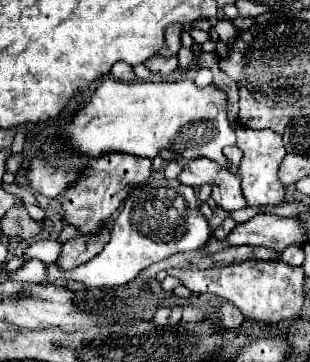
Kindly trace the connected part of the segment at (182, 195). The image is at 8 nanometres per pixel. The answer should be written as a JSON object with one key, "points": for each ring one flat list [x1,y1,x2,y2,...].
{"points":[[164,177,150,179,146,183,136,185,130,191,130,195,124,201,124,207,120,209,118,217,114,219,114,225,112,225,112,231,110,231,110,241,104,245,104,249,94,259,90,259,88,263,84,263,80,267,68,269,68,271,58,267,56,263,48,263,46,265,48,281,42,283,42,285,56,283,56,281,78,281,88,289,90,287,120,287,120,285,128,285,132,279,136,279,136,275,142,269,150,267,152,263,162,261,162,259,170,257,174,253,180,253,180,251,196,251,196,247,202,247,202,243,206,243,210,233,212,233,210,223,200,213,200,199,198,199,198,195,196,195,196,191,192,187,182,185,176,179,164,179]]}

